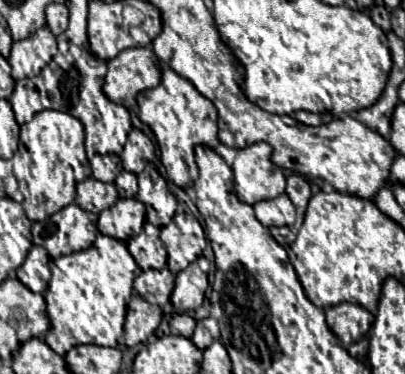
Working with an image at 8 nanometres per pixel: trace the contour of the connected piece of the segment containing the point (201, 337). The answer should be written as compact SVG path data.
M197 323L197 329L195 329L191 341L193 341L201 351L203 351L205 347L209 347L209 343L213 341L213 337L211 337L211 333L203 327L203 323Z

